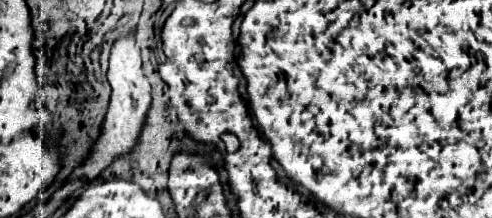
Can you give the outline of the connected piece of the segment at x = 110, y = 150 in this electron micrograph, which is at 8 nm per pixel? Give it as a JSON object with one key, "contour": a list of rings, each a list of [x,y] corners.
{"contour":[[[133,36],[121,38],[113,44],[107,80],[109,80],[113,92],[111,92],[111,102],[109,102],[109,110],[105,116],[105,126],[103,126],[101,138],[97,140],[97,146],[93,146],[93,154],[85,160],[83,168],[77,168],[73,172],[73,176],[85,176],[87,180],[91,176],[97,178],[113,160],[117,160],[119,156],[131,154],[135,150],[141,130],[145,126],[145,116],[151,108],[151,84],[147,82],[145,74],[141,72],[141,56],[139,56],[139,48],[135,46]]]}

